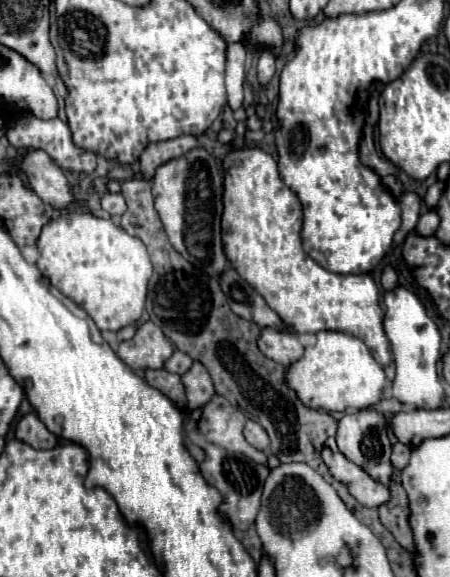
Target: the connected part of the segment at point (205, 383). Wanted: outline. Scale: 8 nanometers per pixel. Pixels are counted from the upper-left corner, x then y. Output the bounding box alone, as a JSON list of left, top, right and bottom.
[181,360,215,410]

